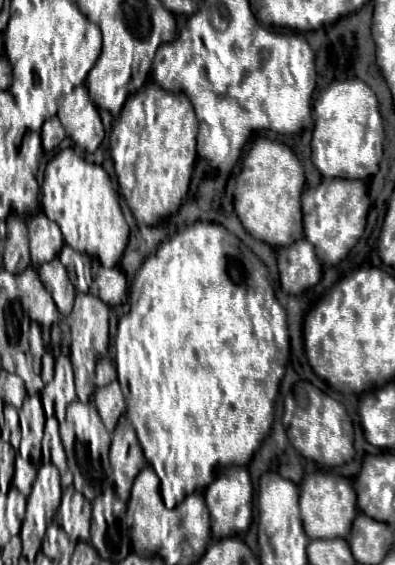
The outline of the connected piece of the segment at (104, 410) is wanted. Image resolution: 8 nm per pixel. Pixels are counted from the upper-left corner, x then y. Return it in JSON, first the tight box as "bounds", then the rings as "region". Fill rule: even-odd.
{"bounds":[93,381,125,433],"region":[[[111,381],[105,387],[97,387],[97,391],[93,395],[93,401],[95,401],[95,407],[99,411],[99,417],[101,417],[103,425],[111,433],[115,429],[121,413],[125,411],[125,399],[123,399],[119,383]]]}

